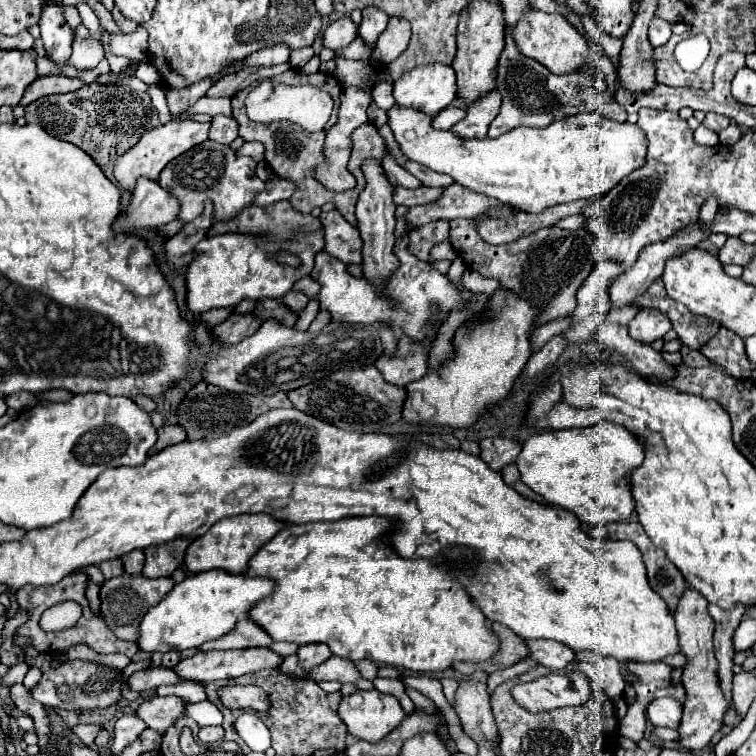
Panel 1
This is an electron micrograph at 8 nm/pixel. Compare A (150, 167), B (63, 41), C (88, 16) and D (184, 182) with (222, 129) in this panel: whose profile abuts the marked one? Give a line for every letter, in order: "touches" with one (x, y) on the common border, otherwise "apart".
A: touches (208, 130)
B: apart
C: apart
D: touches (218, 141)

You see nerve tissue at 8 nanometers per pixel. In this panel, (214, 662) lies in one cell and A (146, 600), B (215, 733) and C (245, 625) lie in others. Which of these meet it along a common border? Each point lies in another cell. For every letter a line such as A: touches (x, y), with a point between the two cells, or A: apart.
A: apart
B: apart
C: touches (234, 648)

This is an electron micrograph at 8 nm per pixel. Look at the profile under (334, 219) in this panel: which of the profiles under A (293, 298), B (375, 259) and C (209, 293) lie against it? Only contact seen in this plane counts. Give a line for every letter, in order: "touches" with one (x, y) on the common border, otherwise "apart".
A: apart
B: touches (362, 245)
C: touches (323, 240)

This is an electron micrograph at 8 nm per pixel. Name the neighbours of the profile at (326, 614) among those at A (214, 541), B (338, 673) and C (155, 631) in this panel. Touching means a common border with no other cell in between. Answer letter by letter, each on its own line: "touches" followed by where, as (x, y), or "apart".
A: touches (263, 545)
B: touches (343, 657)
C: touches (267, 595)

